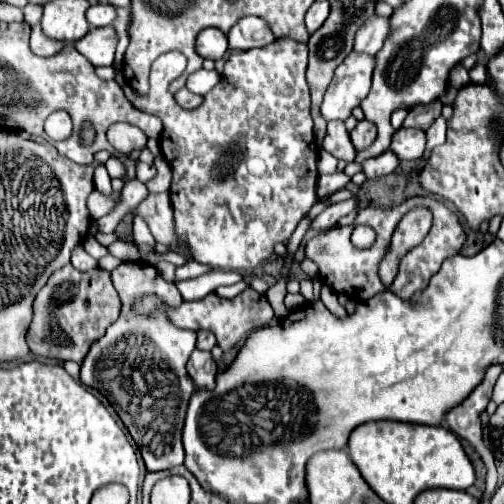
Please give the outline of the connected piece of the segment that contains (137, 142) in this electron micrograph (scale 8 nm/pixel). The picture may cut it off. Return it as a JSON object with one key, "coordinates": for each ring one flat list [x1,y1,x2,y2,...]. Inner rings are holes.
{"coordinates":[[113,124,113,128,109,128,107,132,109,142,123,154,129,154,135,148,143,148,147,144,147,136,143,130,139,130,137,126,129,126,129,124]]}

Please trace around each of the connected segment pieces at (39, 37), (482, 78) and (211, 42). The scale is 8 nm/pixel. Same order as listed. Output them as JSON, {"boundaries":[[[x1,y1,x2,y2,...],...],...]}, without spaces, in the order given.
{"boundaries":[[[33,26,31,28,31,50,37,54,37,56,53,56,57,54,59,50,63,48,61,42,55,42,55,40,49,40,43,36,41,32,41,26]],[[477,64,469,71,469,76,471,80,471,84,480,85,485,84,487,81,487,69,485,64]],[[205,28,197,36,197,54,203,58,219,60,227,52,227,36,219,28]]]}

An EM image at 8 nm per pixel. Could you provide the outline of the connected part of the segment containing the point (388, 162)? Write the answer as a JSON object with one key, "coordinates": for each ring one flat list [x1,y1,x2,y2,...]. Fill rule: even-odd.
{"coordinates":[[391,150,383,152,377,158,369,158,363,162,363,172,367,174,367,178,381,178,387,174,393,174,395,168,399,166,399,158,397,154,393,154]]}

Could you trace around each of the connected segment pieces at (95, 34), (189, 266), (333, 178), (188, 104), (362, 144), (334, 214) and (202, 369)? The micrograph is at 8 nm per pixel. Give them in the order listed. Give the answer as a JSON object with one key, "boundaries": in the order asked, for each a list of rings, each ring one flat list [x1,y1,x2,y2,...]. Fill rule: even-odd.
{"boundaries":[[[113,26,93,28,75,44,75,48,93,66,111,66,115,58,115,48,117,48,117,32]],[[187,262,185,266,181,266,181,268,177,268,177,280,187,280,187,278,197,278,197,276,201,276,201,274,205,274,205,272,209,272,211,268,205,268,203,264,199,264,199,262]],[[331,174,331,176,319,176,317,180,317,196,325,198,341,188,345,188,351,182,351,178,347,174]],[[181,88,181,90,175,94,175,102,177,102,181,108,185,108,185,110,195,110,195,108,201,106,203,98,197,96,197,94,193,94,193,92,189,92,187,88]],[[361,120,361,122,357,124,357,128,351,132,351,142,353,142,355,150,365,150,367,146,373,144,375,136,377,136,375,124,369,124,367,120]],[[345,200,345,202,337,202,337,204,331,204,329,208,325,208,325,212,321,212,309,226,309,232,311,234,319,234,319,232,327,232,331,228,335,228,337,220,347,216,349,212,357,210,357,200]],[[195,350,187,362,187,372,191,380,195,382,197,390,213,390,215,388,215,376,217,376,217,364,211,358,211,352]]]}

